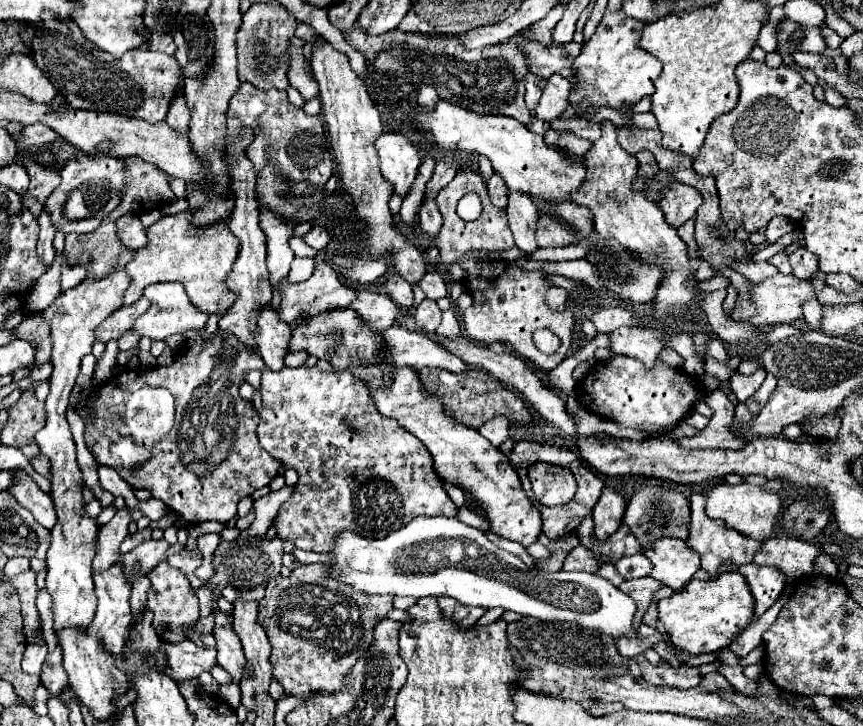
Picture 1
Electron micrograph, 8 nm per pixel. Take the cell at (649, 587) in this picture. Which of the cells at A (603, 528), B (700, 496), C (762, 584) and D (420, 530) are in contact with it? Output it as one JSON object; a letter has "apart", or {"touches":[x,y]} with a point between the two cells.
{"A":"apart","B":"apart","C":"apart","D":{"touches":[633,602]}}

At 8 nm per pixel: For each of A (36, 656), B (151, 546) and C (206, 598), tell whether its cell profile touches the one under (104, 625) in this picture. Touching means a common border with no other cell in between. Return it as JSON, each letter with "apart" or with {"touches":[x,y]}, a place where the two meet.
{"A":"apart","B":{"touches":[123,570]},"C":"apart"}

